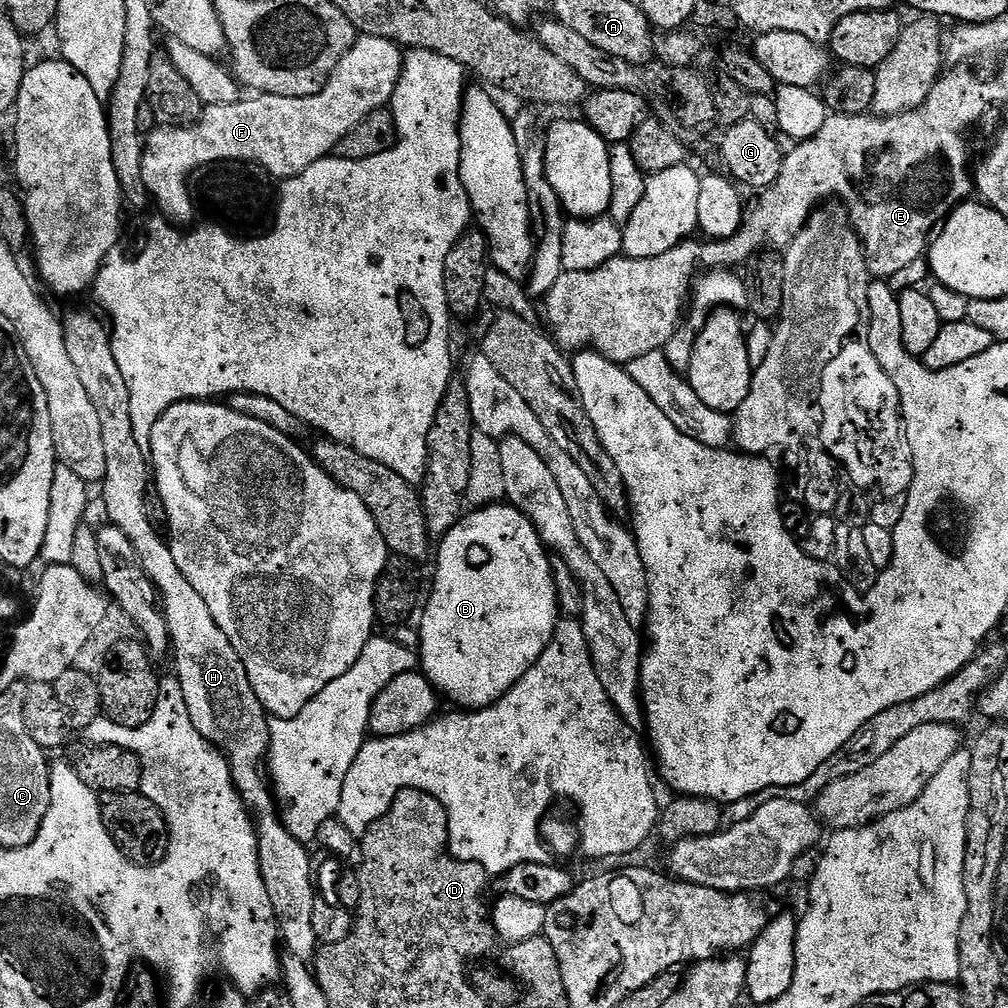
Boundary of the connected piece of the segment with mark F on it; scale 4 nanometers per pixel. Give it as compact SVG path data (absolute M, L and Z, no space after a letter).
M361 35L354 47L342 58L332 77L324 84L318 94L310 94L306 98L286 98L285 96L257 95L256 100L242 98L229 104L209 104L205 107L200 119L187 126L157 127L146 136L144 161L142 162L142 178L148 195L161 208L163 215L171 223L184 226L194 212L194 201L188 193L188 177L196 168L204 164L213 164L219 160L244 160L257 169L268 173L269 177L287 178L302 174L314 162L331 157L336 147L362 122L378 108L388 108L392 103L392 95L398 87L398 78L404 69L405 53L395 40L387 40L378 36Z

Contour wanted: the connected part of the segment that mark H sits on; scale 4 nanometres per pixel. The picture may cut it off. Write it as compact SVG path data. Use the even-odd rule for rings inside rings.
M72 312L63 317L66 351L70 353L74 366L78 366L78 374L82 386L86 386L86 394L94 402L94 410L98 410L98 422L102 422L102 442L106 445L106 474L102 481L104 488L104 508L108 511L111 527L120 528L134 542L134 550L138 550L138 558L146 570L146 574L156 583L157 592L162 594L164 617L168 619L168 634L171 647L176 652L176 669L174 675L180 682L180 689L186 698L188 713L194 726L204 738L223 752L232 770L232 781L240 792L240 797L251 815L255 817L256 837L260 846L260 873L266 882L266 890L270 894L270 902L278 917L278 932L288 943L293 957L305 962L311 961L318 952L318 933L316 930L316 909L318 907L318 888L314 883L314 864L308 857L305 841L294 838L288 832L283 819L278 812L278 804L274 799L274 789L266 771L268 748L272 745L272 720L267 710L262 706L258 694L254 694L254 686L250 686L250 674L246 674L246 666L234 650L230 638L222 634L222 626L214 622L214 614L210 614L210 606L202 602L202 594L186 582L186 574L178 570L178 562L174 562L174 554L169 541L156 533L152 520L148 517L148 488L150 492L150 460L142 454L142 446L138 446L136 427L132 421L130 410L130 390L126 390L126 378L122 378L122 370L118 370L118 361L114 358L112 349L112 334L109 325L103 319L99 320L92 312Z

